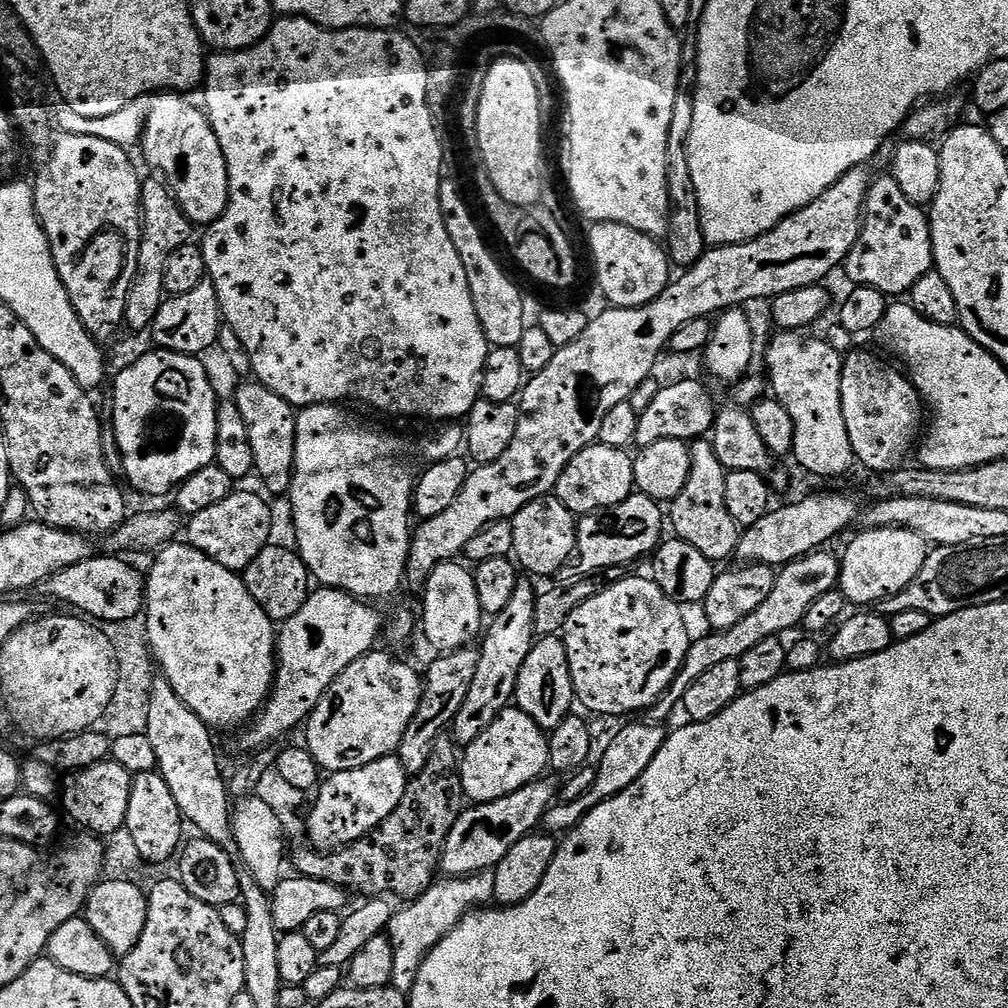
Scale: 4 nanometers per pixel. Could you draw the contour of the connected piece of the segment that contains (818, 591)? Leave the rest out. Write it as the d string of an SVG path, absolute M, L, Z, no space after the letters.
M817 550L800 560L792 560L783 565L776 573L774 590L770 590L766 602L762 602L762 606L758 606L758 610L754 610L754 614L746 614L746 618L742 618L742 622L738 622L738 626L730 626L730 630L725 632L712 630L707 633L709 636L700 636L697 640L695 637L689 643L688 653L674 682L651 707L651 719L656 722L667 721L667 716L675 708L677 711L681 707L686 690L690 690L690 686L694 686L694 682L698 678L702 678L702 674L706 674L706 670L711 670L714 666L719 666L720 663L727 660L740 660L742 654L746 654L746 650L750 650L753 646L758 646L758 642L762 642L762 638L783 637L784 632L790 631L791 628L799 629L806 618L806 610L810 610L810 606L814 606L816 599L822 598L822 594L837 587L839 583L840 560L832 557L828 550Z

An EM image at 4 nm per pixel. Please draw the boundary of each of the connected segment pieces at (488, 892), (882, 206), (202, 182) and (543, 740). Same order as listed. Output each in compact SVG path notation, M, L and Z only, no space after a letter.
M494 871L478 872L463 877L447 877L435 881L422 895L416 897L404 909L395 911L388 923L387 936L394 950L394 974L391 987L399 992L411 993L416 984L417 970L430 949L438 945L453 930L461 918L474 909L493 901Z
M884 174L884 177L873 179L871 188L868 189L868 200L864 203L864 222L860 226L860 237L856 245L850 250L848 259L842 265L842 272L845 272L853 281L853 285L862 288L873 288L879 292L884 293L889 298L900 298L903 294L911 293L914 282L918 282L918 278L922 278L922 274L933 271L934 261L932 259L932 225L929 217L926 215L925 209L921 205L910 202L910 198L906 198L906 194L902 194L902 189L898 187L898 182L893 180L891 175Z
M179 92L153 95L146 104L148 117L139 147L144 148L145 162L162 177L186 218L193 225L207 226L222 218L228 205L228 167L207 115L188 100Z
M515 706L504 708L478 738L463 749L459 766L465 797L472 804L494 802L506 798L506 794L514 794L514 790L532 780L541 779L549 767L548 750L549 737L530 714Z

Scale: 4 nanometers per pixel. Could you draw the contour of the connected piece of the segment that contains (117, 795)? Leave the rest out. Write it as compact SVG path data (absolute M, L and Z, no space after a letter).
M111 758L89 768L83 768L64 777L58 800L64 803L63 815L81 824L85 833L97 838L112 836L123 829L126 822L127 806L130 803L133 773L127 772Z

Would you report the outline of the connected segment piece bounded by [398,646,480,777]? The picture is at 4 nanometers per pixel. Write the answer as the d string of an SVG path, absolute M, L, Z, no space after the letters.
M472 646L460 648L457 652L445 652L435 657L437 660L429 666L428 673L423 673L423 688L415 701L416 713L409 718L400 744L398 740L398 755L409 777L426 770L426 762L430 762L434 754L436 739L449 731L452 719L458 710L462 710L462 702L466 702L466 694L470 694L470 682L474 682L479 657L479 651Z

